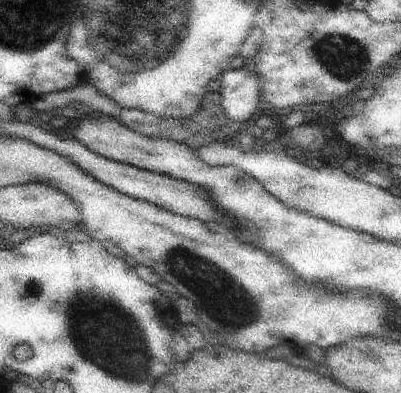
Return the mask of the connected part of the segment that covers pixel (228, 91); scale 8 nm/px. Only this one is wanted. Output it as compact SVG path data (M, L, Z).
M246 64L244 68L236 68L224 71L220 76L221 97L224 112L233 120L246 122L263 106L262 83L260 77L254 70L248 70Z

